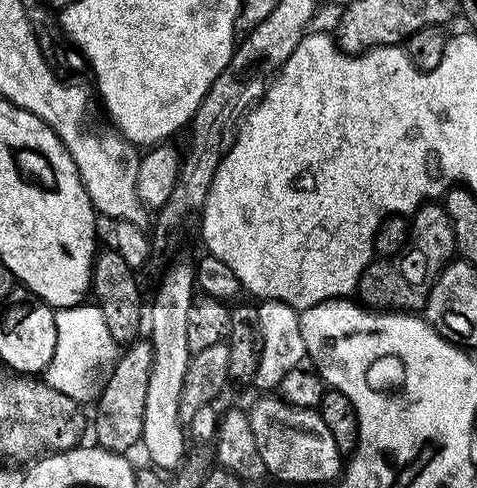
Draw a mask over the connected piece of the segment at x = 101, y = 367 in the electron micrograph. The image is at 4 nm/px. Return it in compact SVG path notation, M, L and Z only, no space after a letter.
M83 302L74 308L57 309L54 317L58 331L56 354L52 354L52 362L44 373L46 384L52 386L52 390L71 393L79 402L97 401L104 381L116 363L116 341L109 336L104 314L97 303Z

